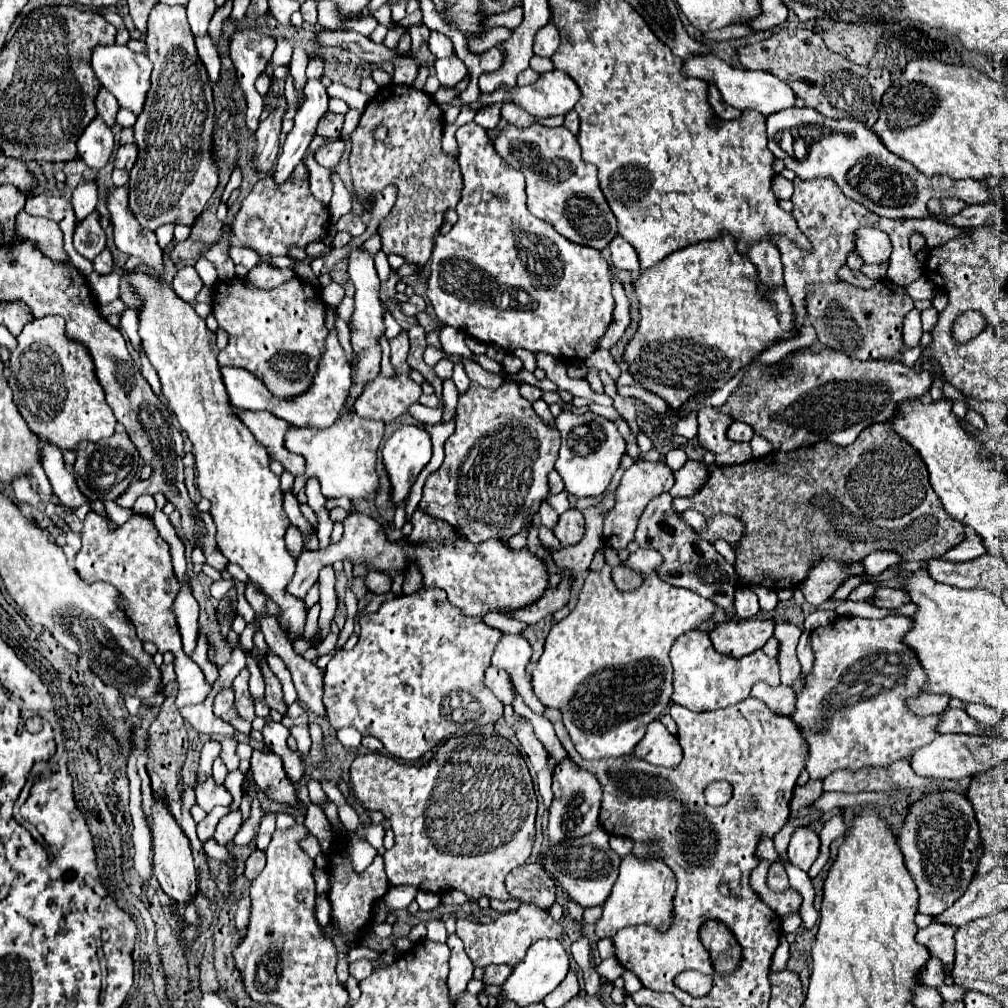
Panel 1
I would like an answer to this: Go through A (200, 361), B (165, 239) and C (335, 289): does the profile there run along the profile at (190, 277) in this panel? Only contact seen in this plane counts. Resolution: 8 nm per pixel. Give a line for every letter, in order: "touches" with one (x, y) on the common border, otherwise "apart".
A: touches (180, 297)
B: apart
C: apart

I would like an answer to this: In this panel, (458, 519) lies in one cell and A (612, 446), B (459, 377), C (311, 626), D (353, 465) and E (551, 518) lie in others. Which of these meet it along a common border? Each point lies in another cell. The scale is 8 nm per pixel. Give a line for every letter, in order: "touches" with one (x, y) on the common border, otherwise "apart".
A: touches (559, 446)
B: touches (467, 389)
C: apart
D: apart
E: touches (538, 508)

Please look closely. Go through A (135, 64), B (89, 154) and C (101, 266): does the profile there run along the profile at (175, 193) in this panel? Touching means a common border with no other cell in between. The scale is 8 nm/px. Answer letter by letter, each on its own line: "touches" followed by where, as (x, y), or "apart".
A: touches (150, 83)
B: apart
C: apart

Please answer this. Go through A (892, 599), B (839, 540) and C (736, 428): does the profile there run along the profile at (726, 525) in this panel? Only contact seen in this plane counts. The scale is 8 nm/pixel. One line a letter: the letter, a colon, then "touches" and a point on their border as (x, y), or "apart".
A: apart
B: touches (735, 517)
C: apart

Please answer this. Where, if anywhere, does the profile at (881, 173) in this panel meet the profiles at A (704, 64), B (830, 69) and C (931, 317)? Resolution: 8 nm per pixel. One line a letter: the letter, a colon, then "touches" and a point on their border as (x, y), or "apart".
A: touches (782, 109)
B: touches (831, 117)
C: apart

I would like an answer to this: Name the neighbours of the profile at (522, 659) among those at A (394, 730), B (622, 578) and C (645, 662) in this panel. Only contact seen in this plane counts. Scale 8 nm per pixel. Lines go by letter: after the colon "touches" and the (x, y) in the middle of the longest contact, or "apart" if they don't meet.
A: touches (494, 648)
B: apart
C: touches (535, 693)

